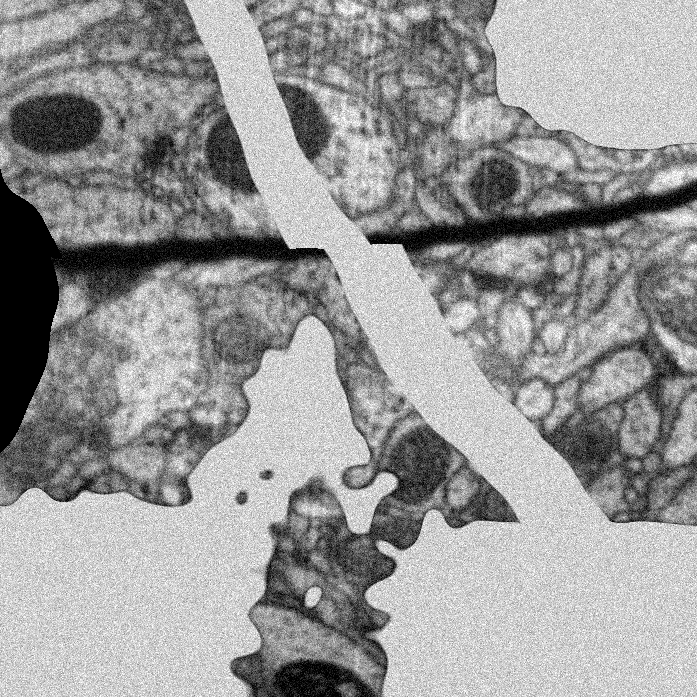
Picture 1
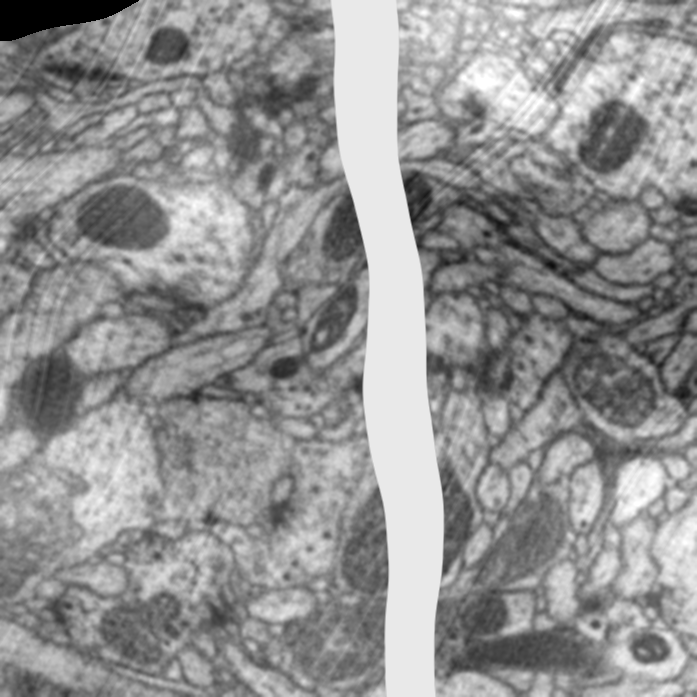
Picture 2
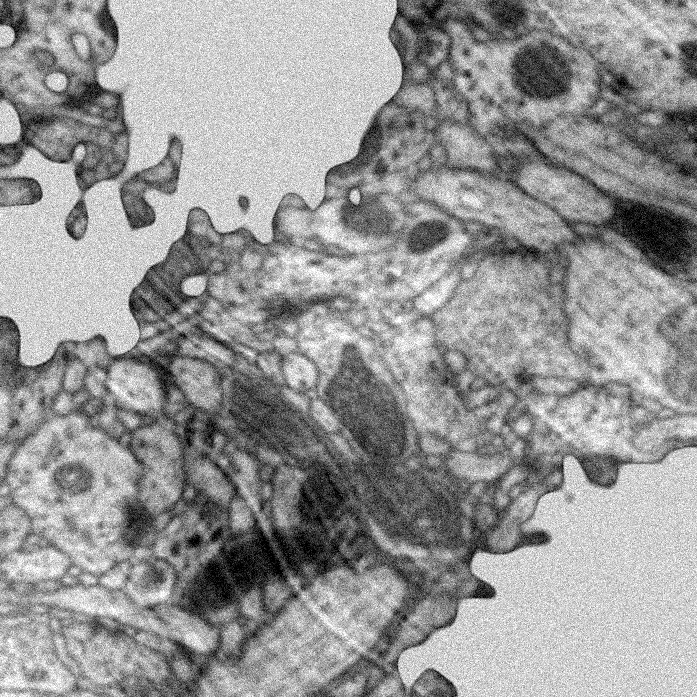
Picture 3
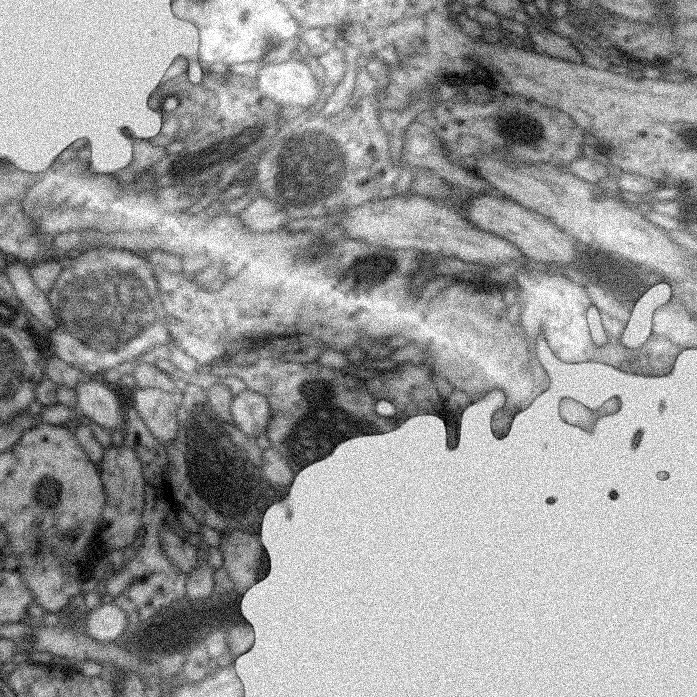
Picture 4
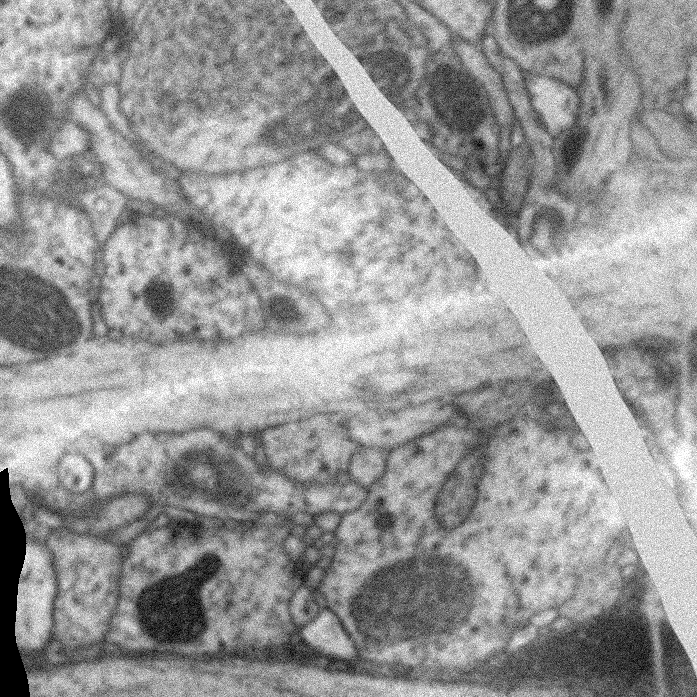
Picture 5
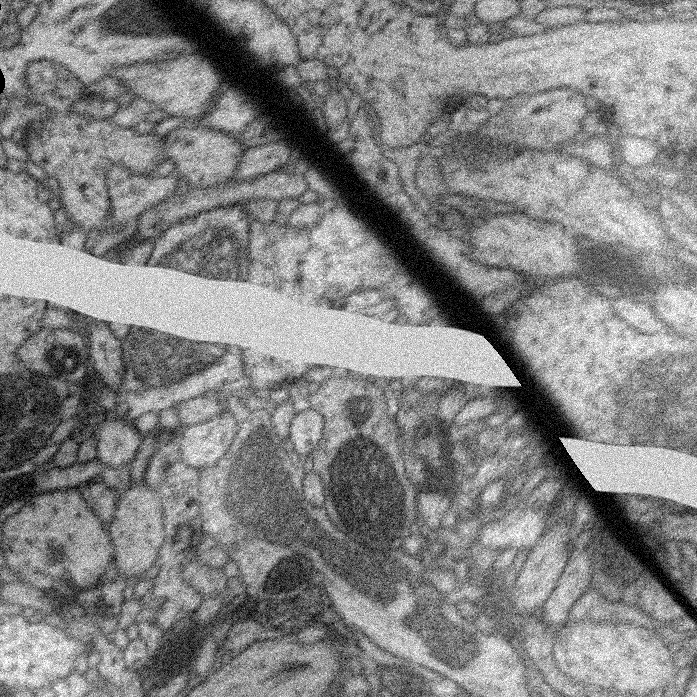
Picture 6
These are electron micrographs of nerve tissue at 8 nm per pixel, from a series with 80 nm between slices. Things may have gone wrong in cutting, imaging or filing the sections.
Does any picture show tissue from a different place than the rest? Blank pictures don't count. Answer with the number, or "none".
5

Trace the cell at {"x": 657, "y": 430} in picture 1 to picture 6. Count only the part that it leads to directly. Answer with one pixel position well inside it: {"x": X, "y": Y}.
{"x": 206, "y": 443}

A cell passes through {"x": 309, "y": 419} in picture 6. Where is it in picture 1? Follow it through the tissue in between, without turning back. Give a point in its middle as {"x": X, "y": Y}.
{"x": 532, "y": 400}

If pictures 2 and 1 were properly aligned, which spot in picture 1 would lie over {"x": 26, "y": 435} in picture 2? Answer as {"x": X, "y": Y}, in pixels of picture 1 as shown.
{"x": 88, "y": 287}

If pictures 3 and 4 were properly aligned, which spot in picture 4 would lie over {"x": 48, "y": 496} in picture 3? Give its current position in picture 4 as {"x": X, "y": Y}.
{"x": 24, "y": 511}

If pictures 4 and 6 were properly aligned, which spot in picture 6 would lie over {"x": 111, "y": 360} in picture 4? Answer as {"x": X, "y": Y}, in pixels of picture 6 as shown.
{"x": 167, "y": 403}

